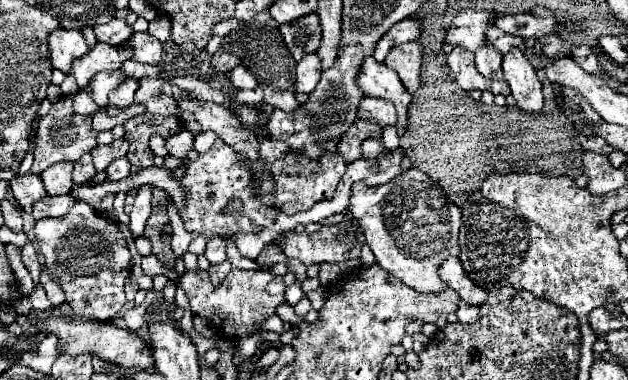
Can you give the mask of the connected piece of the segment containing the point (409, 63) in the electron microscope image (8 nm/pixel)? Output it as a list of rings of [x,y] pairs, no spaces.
[[[409,41],[409,43],[395,45],[385,59],[385,65],[399,73],[399,79],[403,81],[403,85],[409,93],[415,93],[419,87],[421,55],[423,55],[421,45],[415,41]]]

